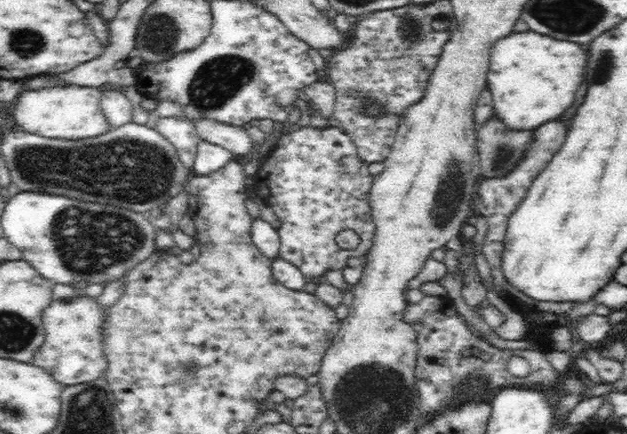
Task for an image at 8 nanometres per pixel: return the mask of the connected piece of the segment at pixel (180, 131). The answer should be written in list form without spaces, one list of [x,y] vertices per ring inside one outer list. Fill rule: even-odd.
[[[160,117],[155,129],[178,149],[181,160],[190,168],[193,168],[193,160],[197,153],[198,144],[201,142],[196,127],[190,120],[176,117]]]

